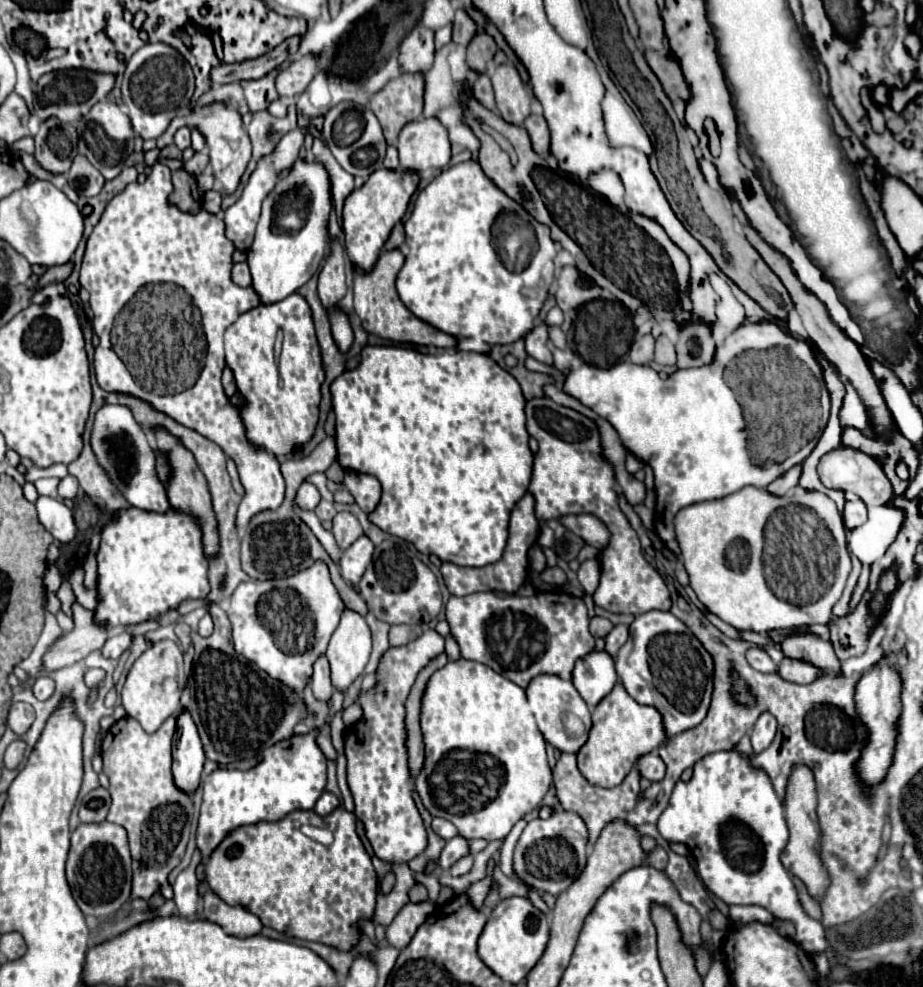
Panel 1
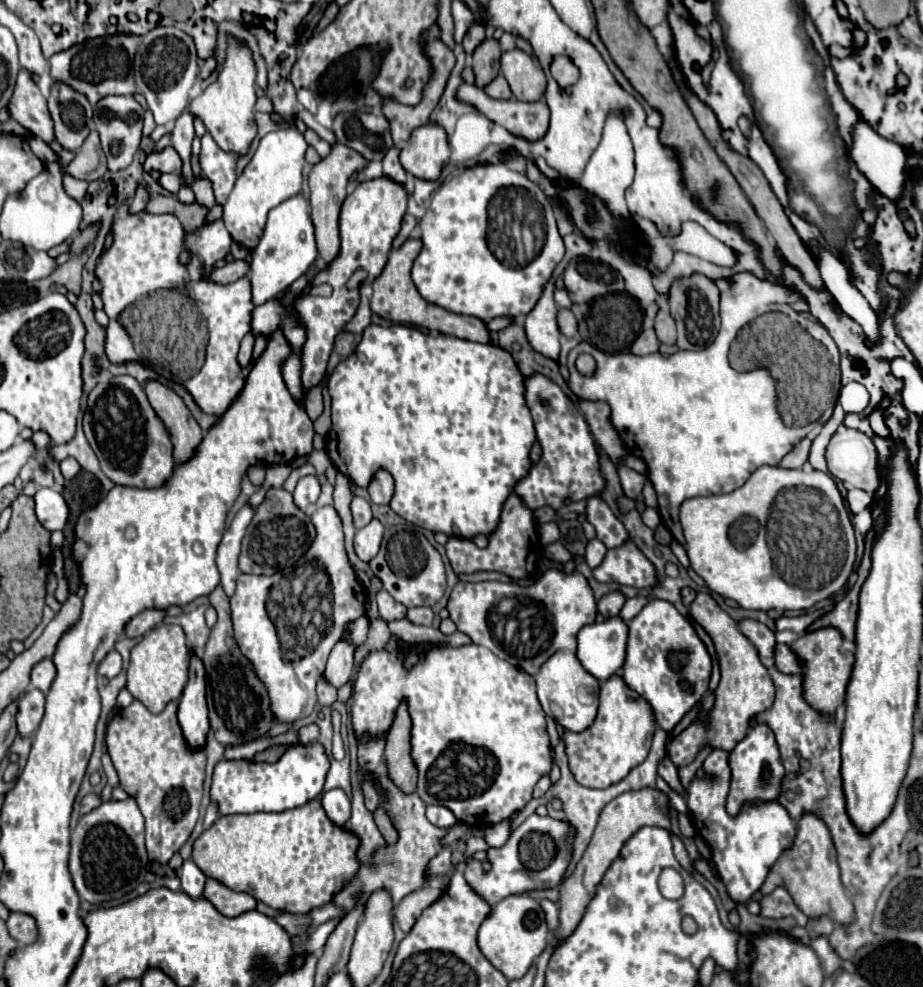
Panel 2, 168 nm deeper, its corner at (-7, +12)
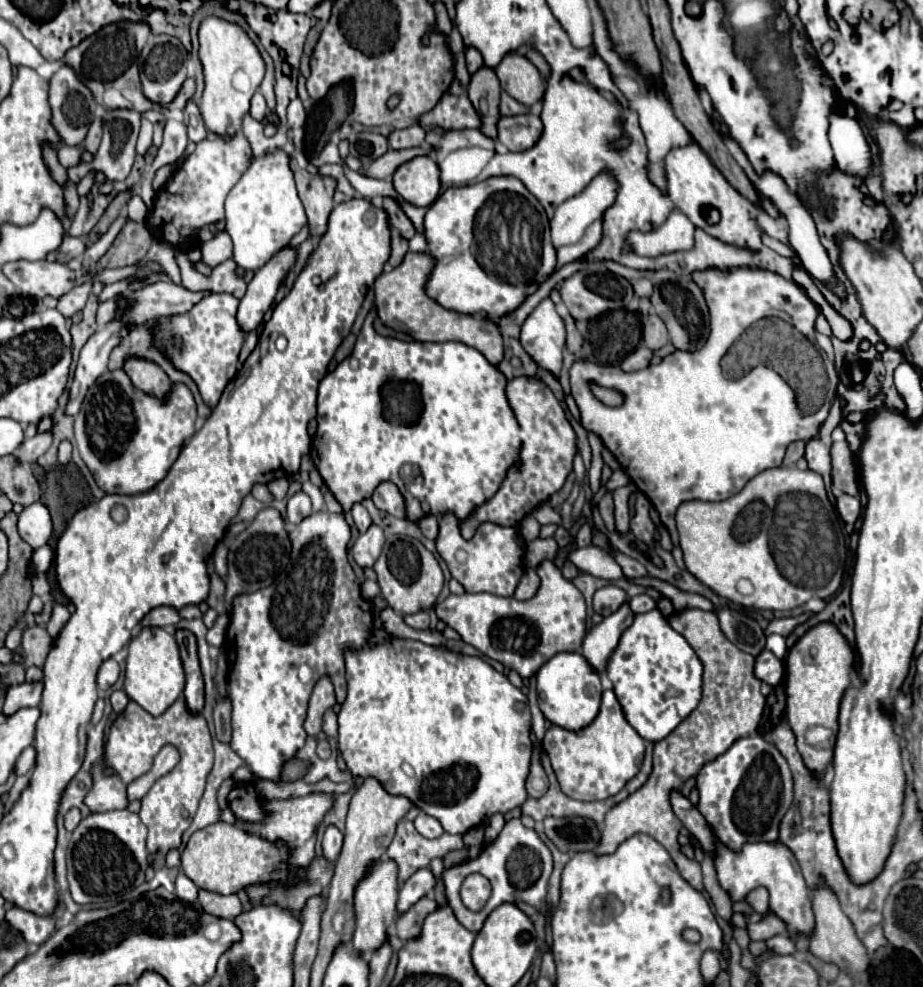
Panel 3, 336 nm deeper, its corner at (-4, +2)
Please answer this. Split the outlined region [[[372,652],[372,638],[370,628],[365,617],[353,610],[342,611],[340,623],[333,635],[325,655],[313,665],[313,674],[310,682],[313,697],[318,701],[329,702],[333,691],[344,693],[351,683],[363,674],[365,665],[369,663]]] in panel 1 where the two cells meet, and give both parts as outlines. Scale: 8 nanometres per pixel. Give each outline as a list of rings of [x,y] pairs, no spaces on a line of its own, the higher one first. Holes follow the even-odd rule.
[[[353,610],[342,611],[340,623],[333,635],[331,635],[325,657],[329,662],[331,685],[334,691],[344,693],[351,683],[363,674],[365,665],[369,663],[372,652],[372,638],[370,628],[365,617]]]
[[[324,655],[313,665],[313,674],[310,682],[313,697],[318,701],[329,702],[332,698],[333,686],[331,685],[330,667]]]

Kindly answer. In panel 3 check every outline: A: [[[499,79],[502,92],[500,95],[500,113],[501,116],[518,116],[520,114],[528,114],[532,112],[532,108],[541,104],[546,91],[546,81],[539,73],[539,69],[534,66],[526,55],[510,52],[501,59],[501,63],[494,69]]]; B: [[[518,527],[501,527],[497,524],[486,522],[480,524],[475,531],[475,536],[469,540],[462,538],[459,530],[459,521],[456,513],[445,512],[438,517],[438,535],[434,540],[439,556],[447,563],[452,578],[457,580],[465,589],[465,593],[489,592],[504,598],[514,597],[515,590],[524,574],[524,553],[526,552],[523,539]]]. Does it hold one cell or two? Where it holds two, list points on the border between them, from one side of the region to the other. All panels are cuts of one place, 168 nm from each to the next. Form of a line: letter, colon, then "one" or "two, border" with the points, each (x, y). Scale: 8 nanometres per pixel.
A: two, border (502, 91), (506, 91), (519, 102), (531, 108)
B: one

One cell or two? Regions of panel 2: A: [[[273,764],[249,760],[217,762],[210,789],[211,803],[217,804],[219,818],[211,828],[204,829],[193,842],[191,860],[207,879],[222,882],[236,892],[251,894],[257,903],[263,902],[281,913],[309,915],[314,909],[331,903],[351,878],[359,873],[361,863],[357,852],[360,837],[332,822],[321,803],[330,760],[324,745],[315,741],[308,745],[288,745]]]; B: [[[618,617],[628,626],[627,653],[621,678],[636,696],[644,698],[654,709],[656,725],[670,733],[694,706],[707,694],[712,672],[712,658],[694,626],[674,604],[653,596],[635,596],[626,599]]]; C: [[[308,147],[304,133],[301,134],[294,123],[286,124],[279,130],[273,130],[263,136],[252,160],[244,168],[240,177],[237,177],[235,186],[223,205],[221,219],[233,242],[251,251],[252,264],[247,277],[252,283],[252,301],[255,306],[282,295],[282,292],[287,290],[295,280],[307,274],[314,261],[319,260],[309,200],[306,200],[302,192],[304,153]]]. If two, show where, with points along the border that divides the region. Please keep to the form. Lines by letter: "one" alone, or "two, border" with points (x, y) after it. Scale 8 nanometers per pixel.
A: two, border (319, 798), (309, 799), (301, 805), (282, 811), (253, 811), (219, 816)
B: two, border (650, 596), (638, 613), (627, 623)
C: two, border (301, 191), (287, 197), (266, 214), (263, 231), (251, 251)

